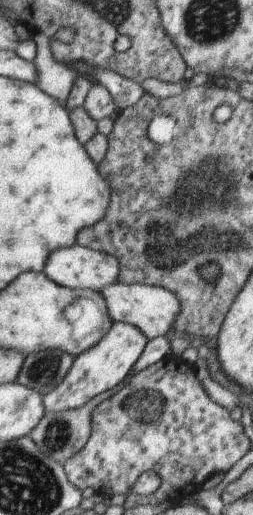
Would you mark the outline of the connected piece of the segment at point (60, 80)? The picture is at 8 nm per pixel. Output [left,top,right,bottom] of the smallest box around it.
[30,34,84,105]

